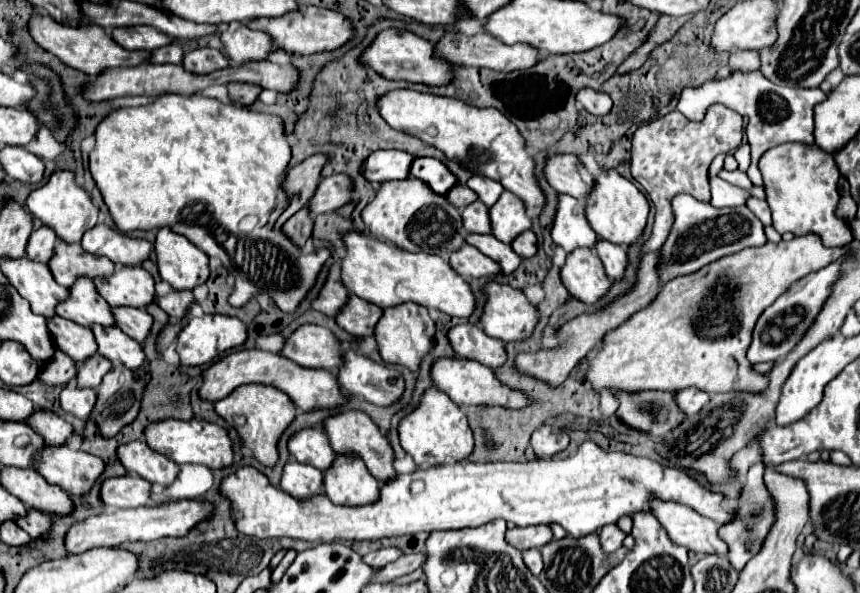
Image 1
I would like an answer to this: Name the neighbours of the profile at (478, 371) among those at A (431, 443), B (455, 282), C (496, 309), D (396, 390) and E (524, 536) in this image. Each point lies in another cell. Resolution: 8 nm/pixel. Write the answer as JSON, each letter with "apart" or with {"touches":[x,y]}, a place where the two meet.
{"A":{"touches":[445,393]},"B":"apart","C":"apart","D":"apart","E":"apart"}

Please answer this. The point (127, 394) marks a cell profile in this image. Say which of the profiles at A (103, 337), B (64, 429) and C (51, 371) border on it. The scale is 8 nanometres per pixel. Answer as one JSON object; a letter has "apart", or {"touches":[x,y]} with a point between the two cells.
{"A":{"touches":[125,367]},"B":"apart","C":"apart"}

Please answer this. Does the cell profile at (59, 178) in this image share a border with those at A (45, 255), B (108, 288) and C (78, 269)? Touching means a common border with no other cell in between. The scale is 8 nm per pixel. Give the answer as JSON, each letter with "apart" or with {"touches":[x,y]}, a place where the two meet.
{"A":{"touches":[52,229]},"B":"apart","C":{"touches":[68,242]}}

